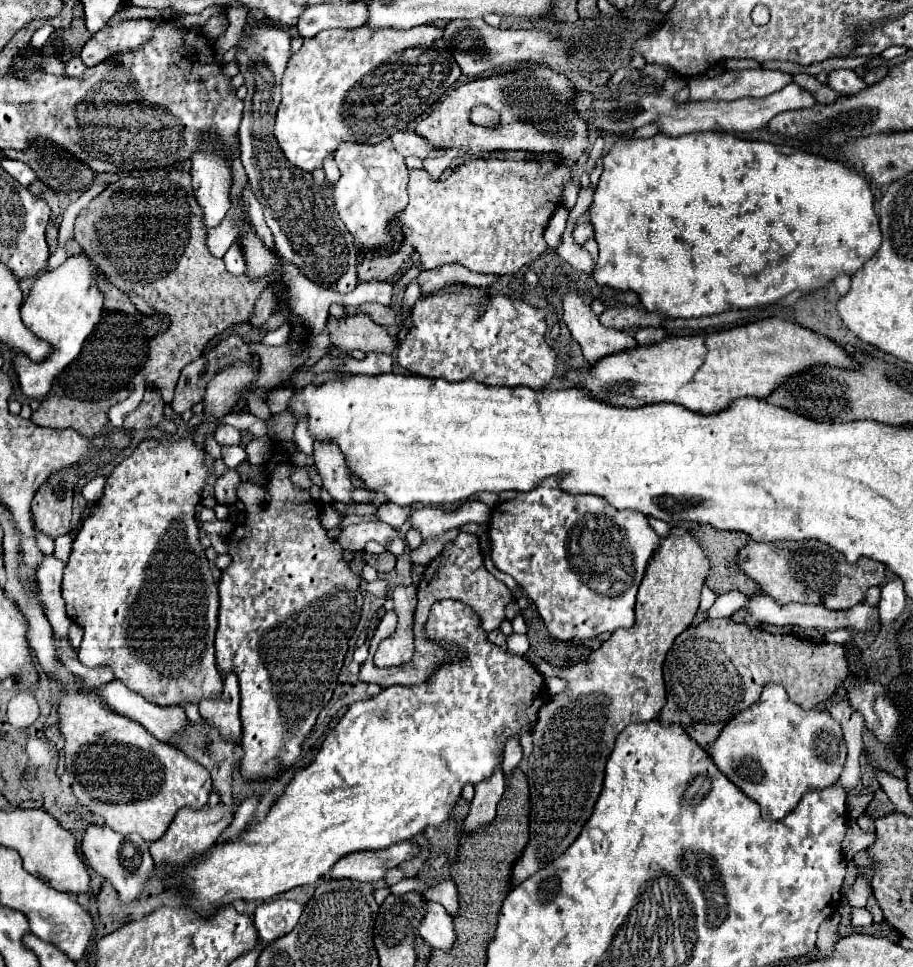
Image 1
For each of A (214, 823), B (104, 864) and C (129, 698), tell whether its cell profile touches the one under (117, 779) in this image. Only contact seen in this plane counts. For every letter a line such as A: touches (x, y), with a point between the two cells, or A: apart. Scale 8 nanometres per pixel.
A: touches (174, 819)
B: touches (126, 834)
C: touches (130, 718)

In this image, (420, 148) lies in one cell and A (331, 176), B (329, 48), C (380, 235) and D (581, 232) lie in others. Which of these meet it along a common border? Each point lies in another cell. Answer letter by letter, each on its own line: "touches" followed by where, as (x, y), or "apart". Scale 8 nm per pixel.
A: apart
B: touches (397, 130)
C: touches (396, 149)
D: apart

